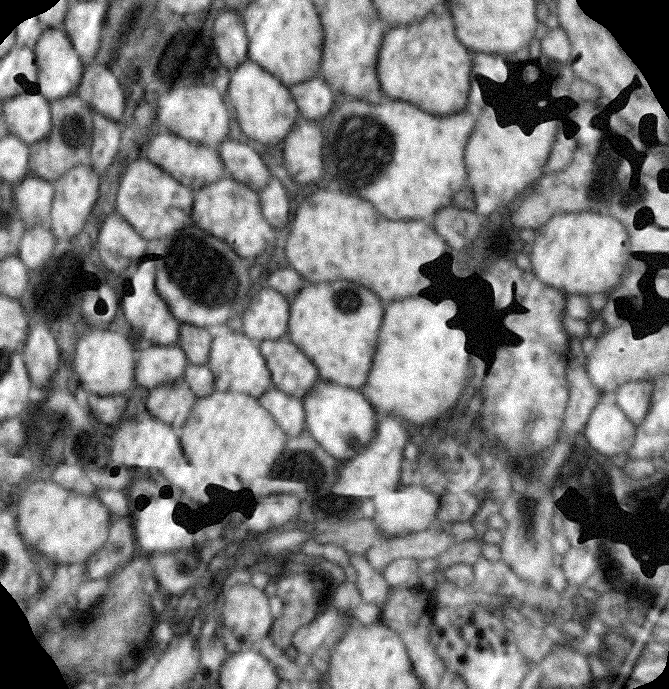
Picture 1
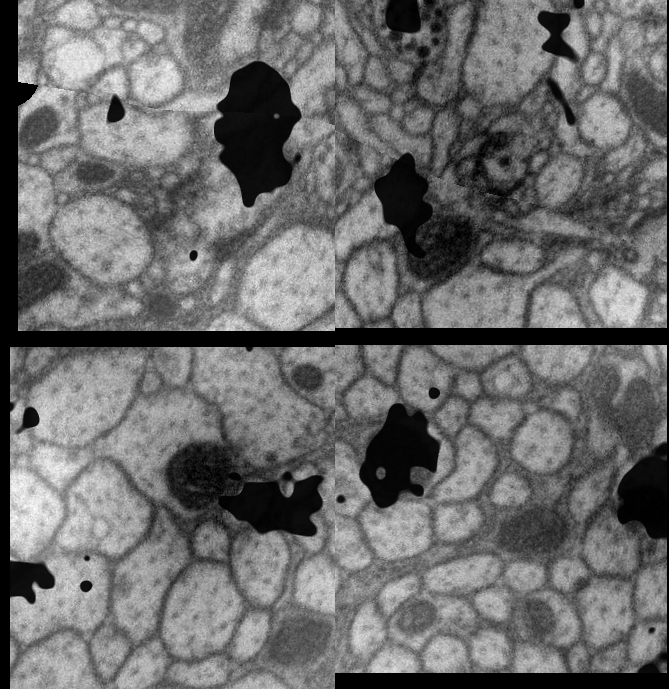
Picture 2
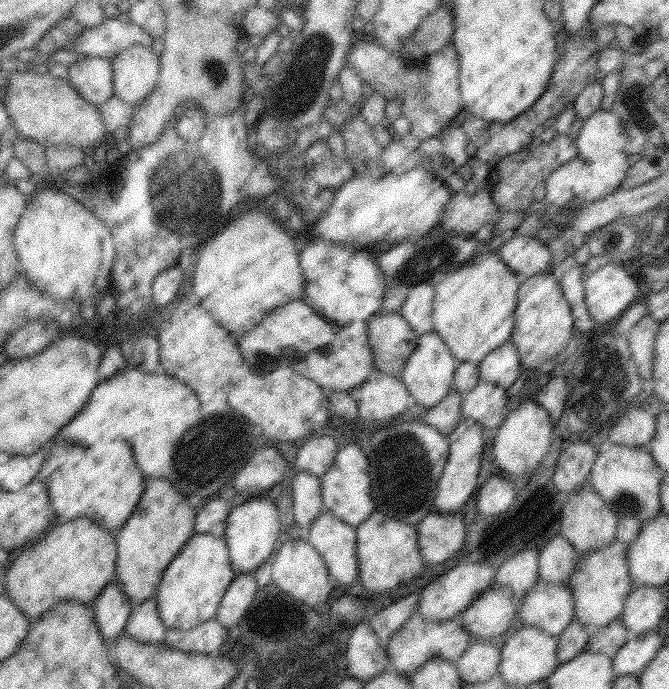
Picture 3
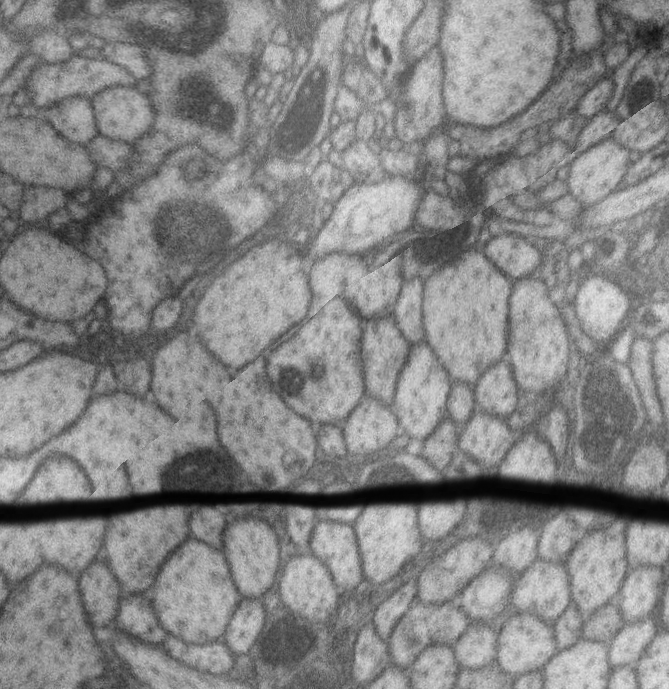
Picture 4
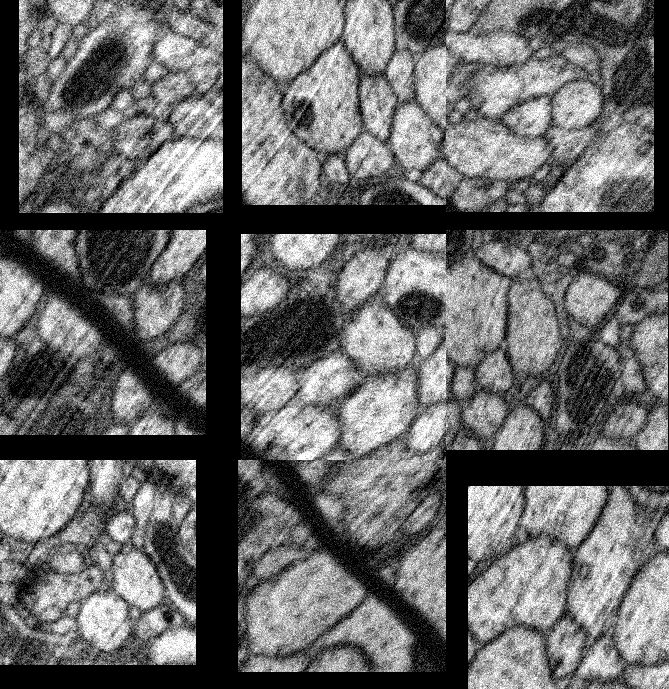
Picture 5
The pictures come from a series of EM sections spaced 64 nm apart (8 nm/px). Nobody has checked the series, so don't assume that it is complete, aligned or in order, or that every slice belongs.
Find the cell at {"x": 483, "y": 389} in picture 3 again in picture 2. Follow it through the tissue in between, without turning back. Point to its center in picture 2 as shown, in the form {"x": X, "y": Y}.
{"x": 498, "y": 418}

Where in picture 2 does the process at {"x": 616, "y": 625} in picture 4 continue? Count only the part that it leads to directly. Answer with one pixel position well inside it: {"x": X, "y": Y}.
{"x": 609, "y": 663}

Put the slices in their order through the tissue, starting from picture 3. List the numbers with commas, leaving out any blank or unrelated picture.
3, 4, 5, 1, 2

